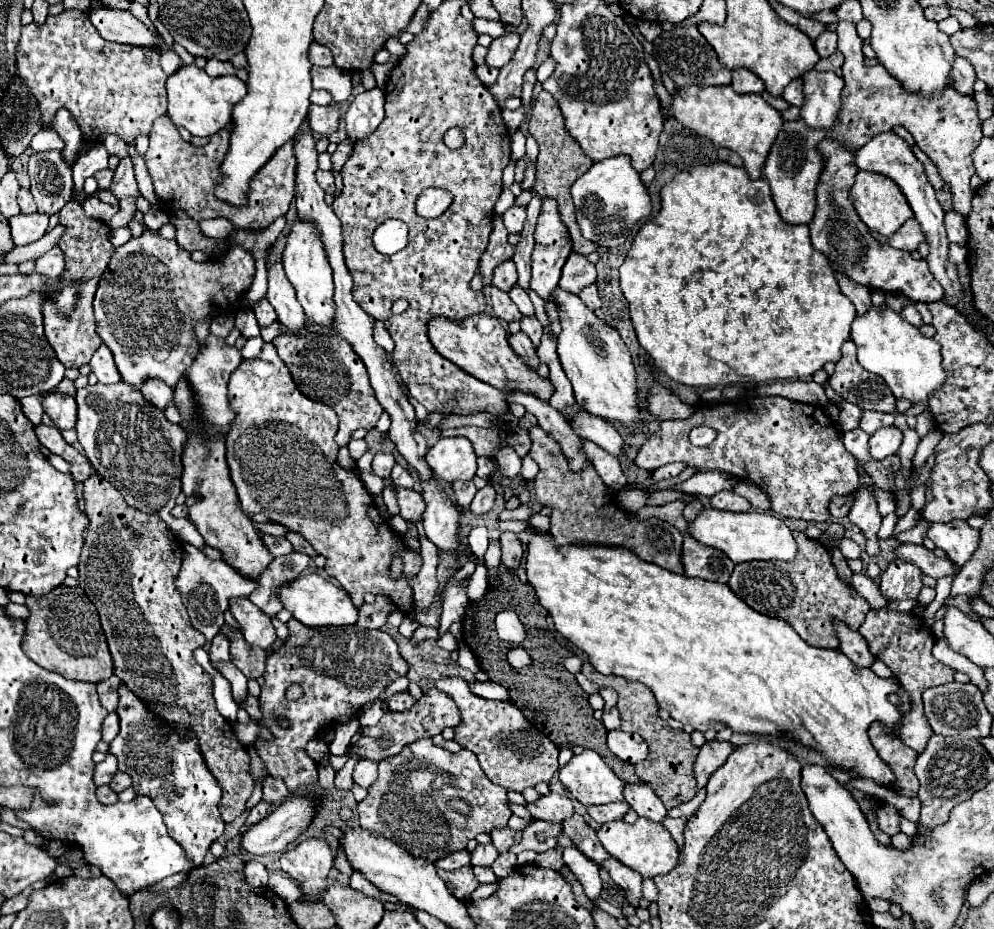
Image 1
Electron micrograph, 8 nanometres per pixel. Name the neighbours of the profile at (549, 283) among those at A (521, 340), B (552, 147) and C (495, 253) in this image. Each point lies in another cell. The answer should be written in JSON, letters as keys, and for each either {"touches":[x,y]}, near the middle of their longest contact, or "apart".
{"A":"apart","B":{"touches":[561,220]},"C":"apart"}

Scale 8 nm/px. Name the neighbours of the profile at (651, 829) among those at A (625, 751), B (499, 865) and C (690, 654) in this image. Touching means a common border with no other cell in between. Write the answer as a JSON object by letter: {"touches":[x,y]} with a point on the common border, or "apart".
{"A":"apart","B":"apart","C":"apart"}

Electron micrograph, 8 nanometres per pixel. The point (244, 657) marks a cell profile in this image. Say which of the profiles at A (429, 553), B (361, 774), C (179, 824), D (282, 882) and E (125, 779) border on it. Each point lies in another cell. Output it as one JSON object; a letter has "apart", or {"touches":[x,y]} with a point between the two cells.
{"A":"apart","B":"apart","C":"apart","D":"apart","E":"apart"}

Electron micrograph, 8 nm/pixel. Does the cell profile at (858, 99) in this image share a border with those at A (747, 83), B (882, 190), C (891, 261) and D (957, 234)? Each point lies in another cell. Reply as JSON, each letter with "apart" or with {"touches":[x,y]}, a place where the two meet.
{"A":"apart","B":"apart","C":{"touches":[845,142]},"D":{"touches":[960,214]}}

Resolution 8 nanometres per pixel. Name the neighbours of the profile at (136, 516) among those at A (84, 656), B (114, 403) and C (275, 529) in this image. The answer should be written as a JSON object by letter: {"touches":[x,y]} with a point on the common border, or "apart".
{"A":{"touches":[100,624]},"B":{"touches":[128,502]},"C":"apart"}

